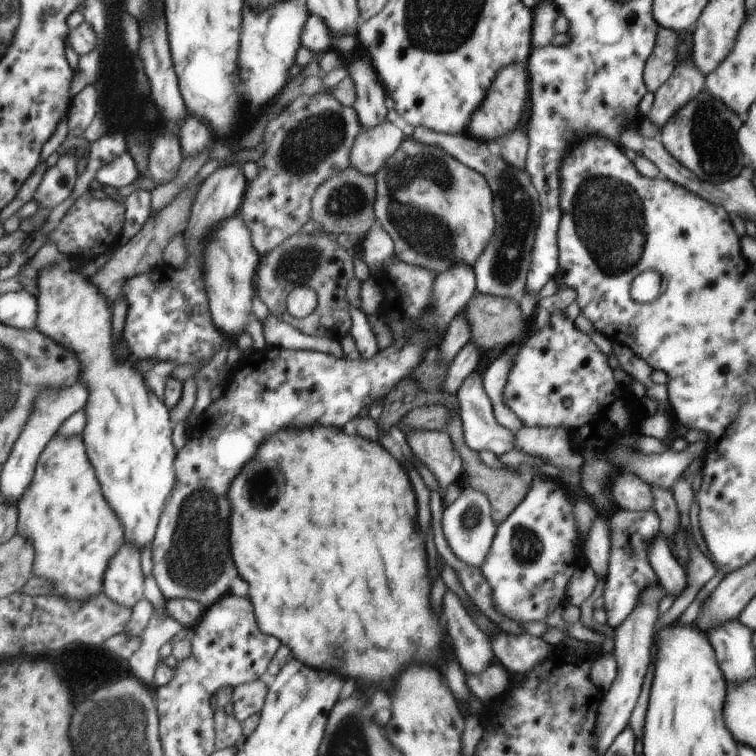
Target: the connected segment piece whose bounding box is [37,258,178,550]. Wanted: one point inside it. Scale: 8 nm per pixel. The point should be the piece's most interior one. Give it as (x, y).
(129, 435)

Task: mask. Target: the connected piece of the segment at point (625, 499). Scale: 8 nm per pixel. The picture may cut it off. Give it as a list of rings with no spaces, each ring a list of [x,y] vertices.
[[[627,470],[625,478],[617,478],[617,486],[613,486],[613,498],[617,498],[617,506],[625,510],[643,510],[651,506],[649,486]]]

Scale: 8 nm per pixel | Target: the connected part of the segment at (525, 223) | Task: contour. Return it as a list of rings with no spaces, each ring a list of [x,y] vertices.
[[[417,126],[413,128],[411,140],[419,142],[423,146],[439,148],[441,152],[449,154],[451,158],[459,160],[461,164],[483,176],[493,196],[491,210],[493,210],[495,228],[493,228],[491,240],[487,242],[487,246],[483,248],[483,252],[479,254],[479,258],[473,264],[472,270],[476,279],[475,292],[513,300],[520,298],[523,293],[523,286],[525,286],[525,276],[529,270],[531,242],[535,236],[535,228],[540,214],[538,196],[526,175],[526,171],[517,170],[517,168],[505,164],[500,156],[494,156],[487,150],[486,143],[479,142],[468,134],[441,134]]]

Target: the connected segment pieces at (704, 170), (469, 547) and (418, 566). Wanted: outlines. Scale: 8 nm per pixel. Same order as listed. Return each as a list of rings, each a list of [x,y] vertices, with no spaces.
[[[702,89],[695,99],[689,100],[663,124],[659,138],[667,153],[681,166],[685,166],[685,170],[697,176],[698,180],[717,184],[725,180],[725,154],[727,154],[727,180],[737,176],[739,170],[743,168],[743,154],[733,136],[737,134],[739,126],[741,126],[739,116],[725,108],[719,98]]]
[[[468,488],[465,490],[467,494],[459,494],[455,502],[443,512],[443,536],[447,540],[447,546],[451,548],[451,552],[457,560],[461,560],[463,564],[471,566],[471,568],[480,568],[481,562],[487,556],[487,550],[494,533],[496,526],[490,518],[490,505],[485,492]]]
[[[311,426],[311,428],[305,428],[305,430],[283,430],[281,434],[277,434],[277,438],[269,438],[269,442],[265,442],[265,446],[261,448],[261,454],[257,454],[257,460],[261,460],[261,458],[277,458],[279,464],[281,464],[279,472],[281,472],[281,476],[287,480],[285,486],[279,486],[279,488],[281,488],[281,500],[279,500],[279,496],[277,496],[275,502],[271,502],[271,504],[257,504],[257,502],[251,500],[251,496],[249,496],[249,494],[253,494],[253,492],[249,492],[249,490],[251,490],[251,488],[249,488],[249,482],[253,482],[253,466],[251,466],[251,462],[249,462],[249,466],[247,466],[245,470],[241,470],[241,478],[237,478],[237,482],[233,482],[233,490],[229,490],[229,492],[231,492],[231,502],[233,502],[233,504],[231,504],[231,506],[233,506],[233,512],[231,512],[233,556],[235,556],[239,574],[241,574],[241,576],[249,582],[249,586],[251,586],[251,592],[249,592],[249,594],[251,594],[251,601],[254,605],[261,631],[273,637],[277,636],[277,638],[281,638],[283,642],[287,642],[287,644],[293,648],[293,652],[297,654],[297,658],[299,658],[299,660],[305,660],[307,664],[315,664],[315,666],[319,666],[319,668],[323,668],[323,664],[335,664],[335,668],[337,668],[341,674],[345,674],[345,676],[363,678],[363,680],[367,680],[367,682],[379,682],[381,686],[387,686],[387,682],[391,682],[391,680],[397,676],[397,672],[401,670],[403,662],[405,662],[405,664],[409,664],[409,662],[413,662],[413,660],[425,662],[427,656],[429,656],[429,662],[441,660],[441,656],[443,656],[443,642],[445,642],[445,640],[443,640],[443,632],[441,632],[441,628],[439,628],[437,618],[435,618],[433,612],[429,610],[429,598],[427,598],[427,596],[429,596],[429,578],[427,578],[427,570],[425,570],[425,558],[423,558],[421,538],[419,538],[417,526],[415,526],[415,498],[413,498],[409,480],[407,480],[405,472],[401,470],[401,466],[377,444],[377,441],[371,442],[371,440],[365,440],[365,438],[361,438],[361,436],[357,434],[355,434],[355,436],[347,436],[345,432],[341,432],[341,428],[333,428],[333,426]]]

